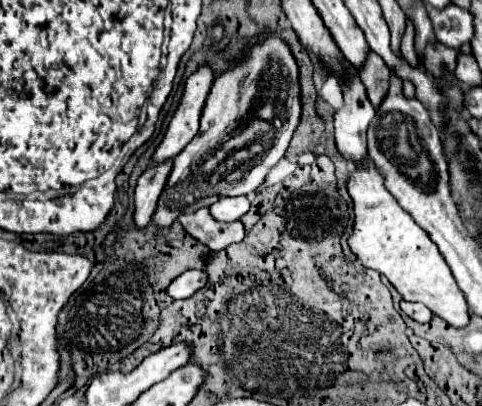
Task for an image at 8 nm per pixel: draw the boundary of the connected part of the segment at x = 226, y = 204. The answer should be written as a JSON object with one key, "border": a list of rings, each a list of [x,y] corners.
{"border":[[[225,197],[211,205],[211,215],[217,221],[239,221],[249,211],[247,197]]]}

